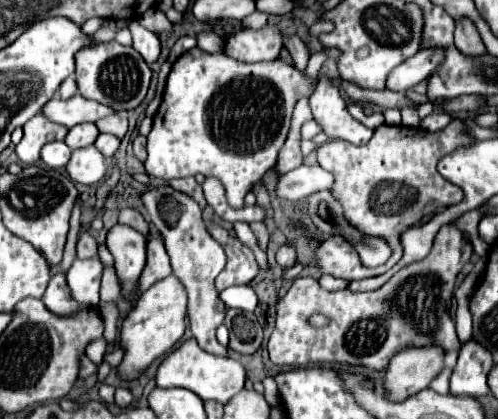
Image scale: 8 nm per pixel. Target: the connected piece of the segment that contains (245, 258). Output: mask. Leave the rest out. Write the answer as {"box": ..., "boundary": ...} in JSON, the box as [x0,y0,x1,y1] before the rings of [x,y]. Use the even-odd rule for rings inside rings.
{"box":[203,206,259,292],"boundary":[[[207,206],[203,210],[203,218],[207,222],[207,228],[209,228],[211,236],[223,246],[223,250],[227,254],[227,266],[223,268],[223,272],[215,280],[217,292],[223,292],[225,288],[235,286],[235,284],[249,284],[259,272],[259,266],[255,262],[253,252],[245,244],[241,244],[237,238],[231,238],[227,230],[211,224],[209,222],[211,216],[213,216],[213,210]]]}

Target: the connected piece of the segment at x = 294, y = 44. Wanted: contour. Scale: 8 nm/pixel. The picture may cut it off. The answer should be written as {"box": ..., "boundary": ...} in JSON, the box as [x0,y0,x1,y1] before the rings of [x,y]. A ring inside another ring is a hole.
{"box":[283,36,309,70],"boundary":[[[285,36],[285,38],[283,38],[283,46],[291,52],[293,58],[297,58],[299,70],[305,70],[307,60],[309,60],[309,50],[307,50],[305,44],[299,40],[299,36]]]}

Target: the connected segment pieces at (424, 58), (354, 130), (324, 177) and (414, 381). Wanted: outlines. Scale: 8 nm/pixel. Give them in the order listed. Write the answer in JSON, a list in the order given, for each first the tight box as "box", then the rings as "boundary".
[{"box":[387,50,443,92],"boundary":[[[419,50],[415,56],[407,58],[407,62],[401,62],[391,70],[387,76],[387,88],[395,92],[405,92],[407,88],[413,88],[421,80],[427,80],[429,74],[439,66],[443,58],[441,50]]]},{"box":[309,76,373,144],"boundary":[[[321,76],[315,94],[309,98],[313,118],[330,138],[341,138],[351,144],[367,144],[373,130],[357,122],[349,112],[341,92],[329,84],[329,76]]]},{"box":[275,164,333,202],"boundary":[[[301,164],[299,168],[281,174],[275,186],[275,194],[281,200],[287,202],[299,202],[301,198],[319,192],[319,190],[329,190],[333,184],[333,176],[323,170],[319,164]]]},{"box":[383,346,445,400],"boundary":[[[439,346],[407,348],[395,354],[383,378],[389,396],[393,400],[405,400],[427,388],[429,382],[443,372],[443,356],[445,354],[439,350]]]}]

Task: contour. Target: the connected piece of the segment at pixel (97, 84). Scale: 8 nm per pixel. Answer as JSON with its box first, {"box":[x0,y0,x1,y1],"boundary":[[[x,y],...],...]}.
{"box":[75,40,151,110],"boundary":[[[113,40],[79,50],[75,56],[75,78],[81,96],[101,102],[113,110],[133,110],[143,102],[149,90],[151,68],[143,56],[137,54],[137,50],[131,46],[121,46]]]}

